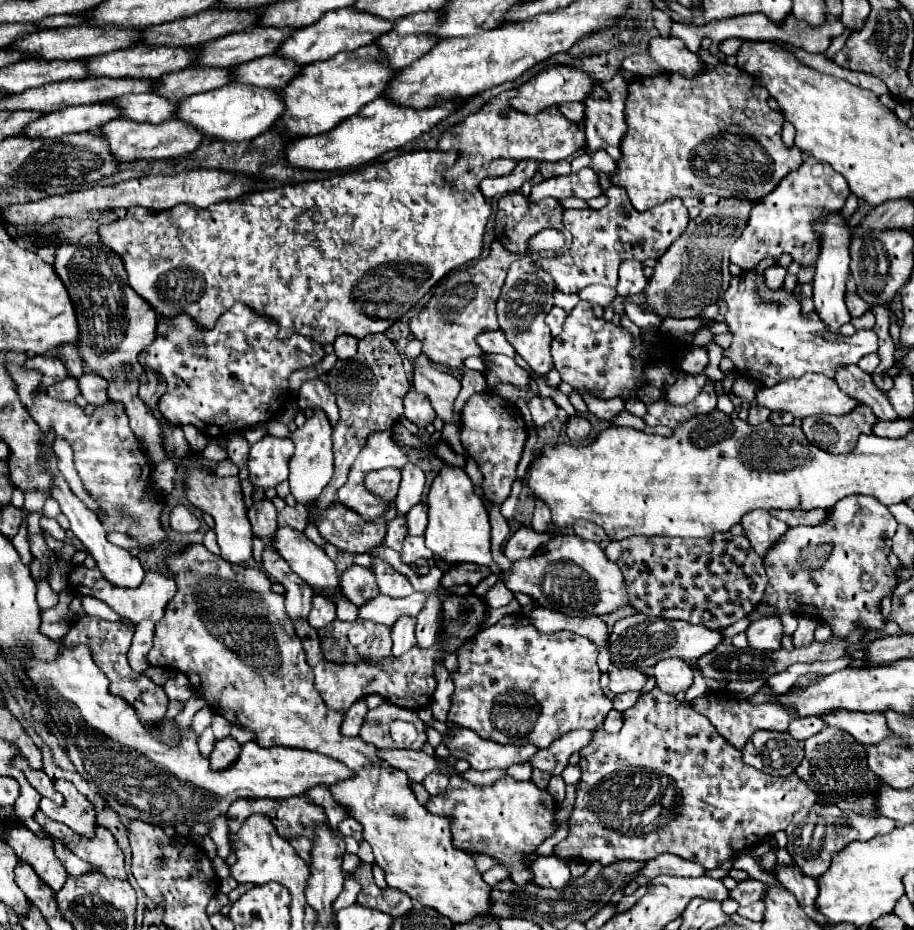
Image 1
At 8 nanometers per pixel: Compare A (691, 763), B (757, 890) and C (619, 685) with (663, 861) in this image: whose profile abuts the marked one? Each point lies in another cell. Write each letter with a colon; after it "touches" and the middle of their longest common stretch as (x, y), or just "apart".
A: touches (681, 858)
B: apart
C: apart

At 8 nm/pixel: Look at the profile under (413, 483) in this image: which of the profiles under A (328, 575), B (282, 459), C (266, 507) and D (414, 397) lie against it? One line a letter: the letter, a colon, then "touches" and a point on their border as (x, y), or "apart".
A: apart
B: apart
C: apart
D: apart

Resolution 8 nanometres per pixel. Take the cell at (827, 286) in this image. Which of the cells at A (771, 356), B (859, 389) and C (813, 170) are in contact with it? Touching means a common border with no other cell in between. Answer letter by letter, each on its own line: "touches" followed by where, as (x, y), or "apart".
A: touches (825, 325)
B: apart
C: touches (818, 231)

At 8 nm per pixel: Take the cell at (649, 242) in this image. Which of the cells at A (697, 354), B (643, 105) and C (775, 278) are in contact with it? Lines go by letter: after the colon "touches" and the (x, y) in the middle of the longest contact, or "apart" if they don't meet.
A: apart
B: touches (636, 208)
C: apart

